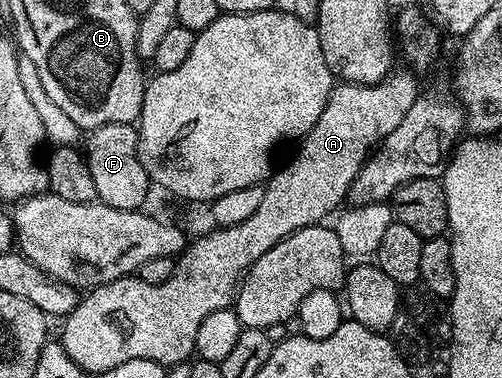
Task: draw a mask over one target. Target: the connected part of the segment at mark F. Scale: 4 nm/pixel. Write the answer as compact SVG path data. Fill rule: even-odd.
M127 122L103 124L88 131L83 142L83 153L87 168L91 168L91 177L95 184L97 201L111 208L124 210L141 210L149 198L151 179L143 160L139 156L138 127ZM89 138L89 139L88 139Z

